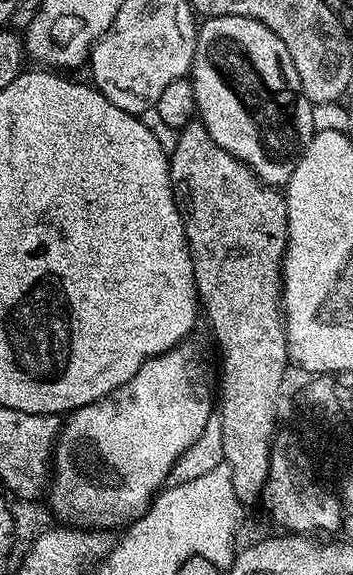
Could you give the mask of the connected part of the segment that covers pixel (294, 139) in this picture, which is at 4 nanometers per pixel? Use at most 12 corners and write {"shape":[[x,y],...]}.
{"shape":[[198,25],[189,79],[209,138],[286,186],[317,131],[285,42]]}

